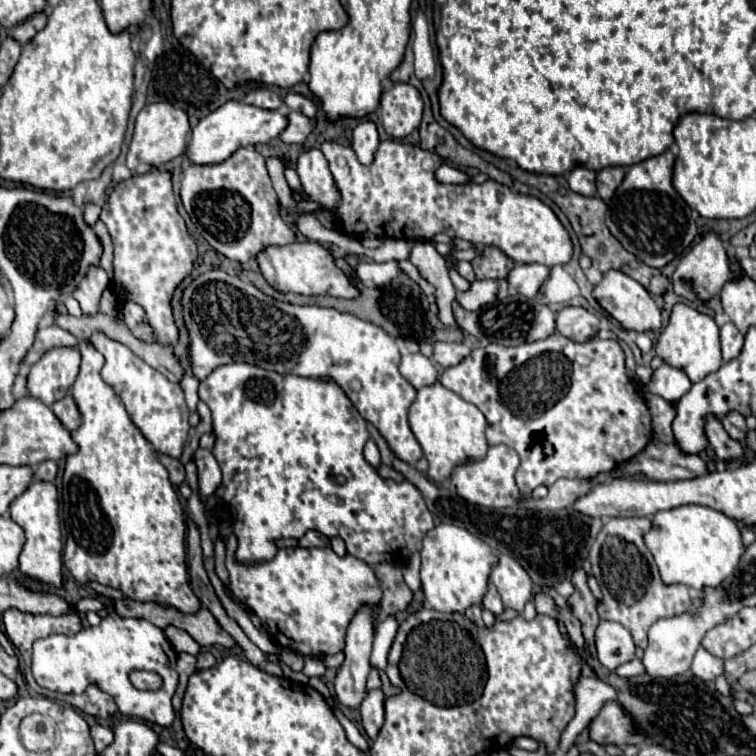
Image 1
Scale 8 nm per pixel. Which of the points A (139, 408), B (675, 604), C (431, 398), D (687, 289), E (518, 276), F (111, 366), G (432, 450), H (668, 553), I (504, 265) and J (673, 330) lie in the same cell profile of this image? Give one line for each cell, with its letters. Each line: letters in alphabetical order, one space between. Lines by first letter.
A F
B
C G
D
E
H
I
J

